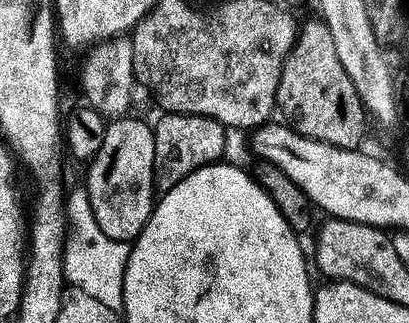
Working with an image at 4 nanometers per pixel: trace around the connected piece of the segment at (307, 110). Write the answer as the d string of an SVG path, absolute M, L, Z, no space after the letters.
M323 20L302 22L299 38L283 65L281 93L291 100L295 117L299 120L298 132L304 137L338 149L359 151L364 148L369 114L358 97L353 81L341 65L333 36Z

